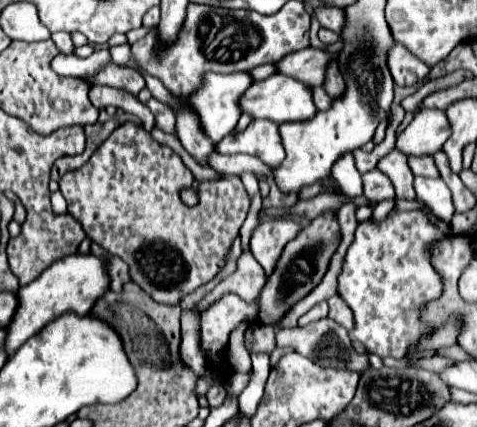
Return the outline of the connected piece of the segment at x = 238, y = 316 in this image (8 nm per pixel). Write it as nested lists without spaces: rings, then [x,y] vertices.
[[[228,293],[200,315],[200,345],[208,365],[228,375],[230,365],[226,361],[226,345],[230,333],[242,323],[258,325],[260,323],[258,313],[260,313],[258,301],[246,303],[238,295]]]

